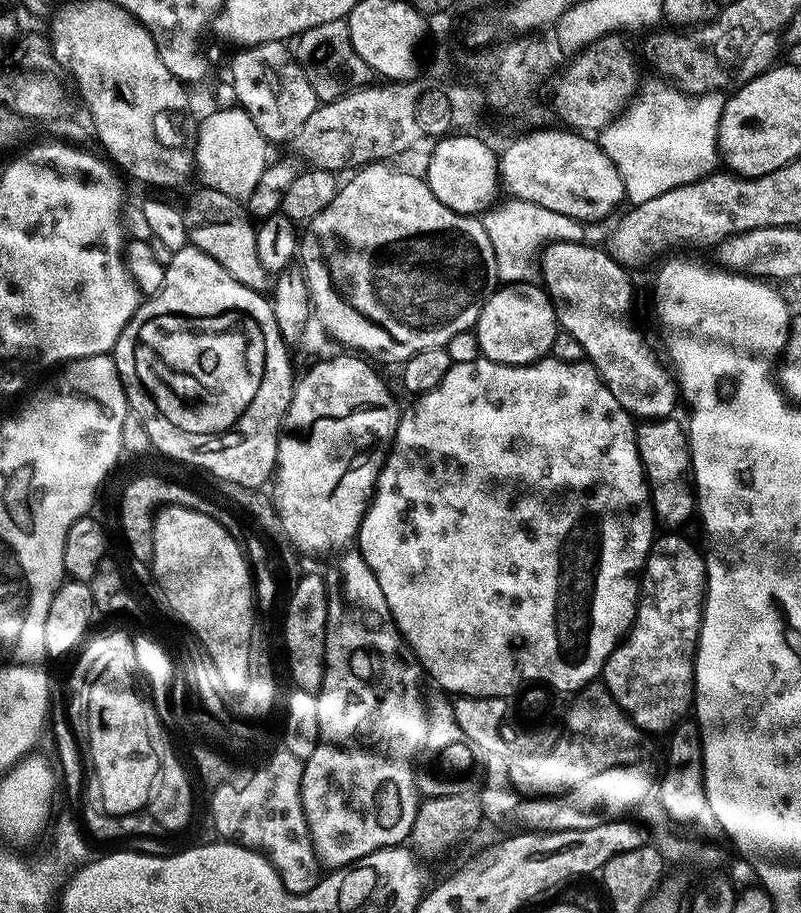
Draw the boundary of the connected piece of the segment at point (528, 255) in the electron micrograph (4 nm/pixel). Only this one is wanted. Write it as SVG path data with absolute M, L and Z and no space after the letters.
M524 200L524 212L508 212L508 218L482 220L483 229L494 249L497 279L501 283L533 283L539 279L539 267L535 264L538 253L547 243L570 241L583 243L587 225L569 215L555 213L538 203Z

